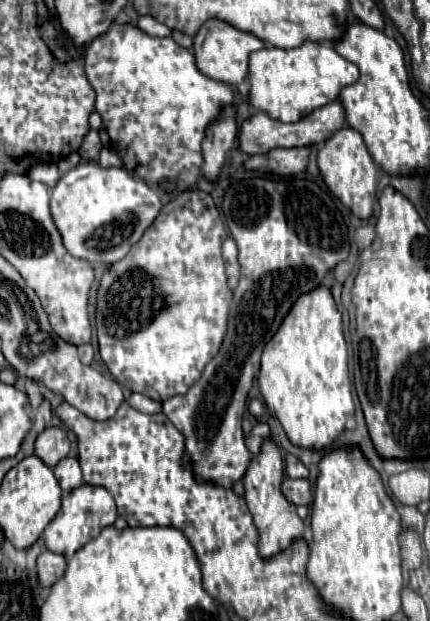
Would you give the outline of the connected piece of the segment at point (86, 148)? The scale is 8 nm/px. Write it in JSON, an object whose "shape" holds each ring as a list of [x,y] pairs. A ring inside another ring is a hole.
{"shape":[[[88,129],[88,133],[86,133],[86,137],[84,137],[78,153],[80,153],[80,157],[82,157],[84,161],[96,159],[98,153],[100,153],[100,147],[102,147],[102,143],[100,143],[98,131],[96,131],[96,129]]]}

